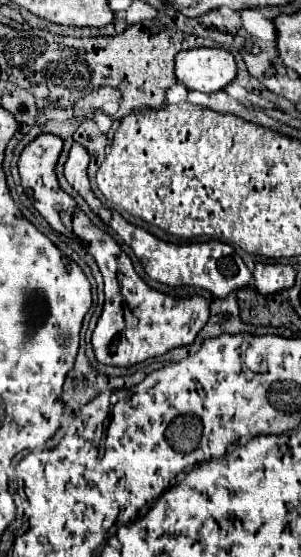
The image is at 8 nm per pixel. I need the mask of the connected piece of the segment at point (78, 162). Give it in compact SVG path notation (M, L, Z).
M74 143L68 155L68 161L64 165L64 175L68 179L70 185L74 185L74 189L84 197L96 197L90 191L90 181L88 181L88 163L90 163L90 155L86 151L86 147L82 147L80 143Z

